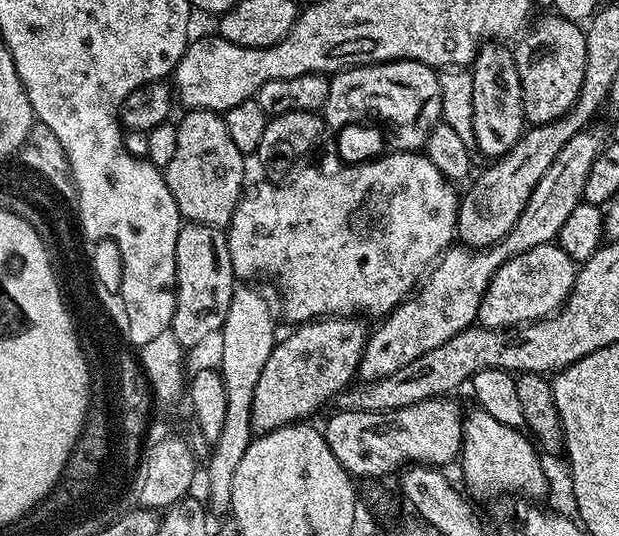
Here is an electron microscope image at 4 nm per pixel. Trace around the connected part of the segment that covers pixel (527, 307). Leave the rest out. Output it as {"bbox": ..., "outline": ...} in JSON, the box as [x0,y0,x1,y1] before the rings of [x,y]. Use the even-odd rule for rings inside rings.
{"bbox":[478,244,577,330],"outline":[[[557,244],[529,248],[513,256],[489,280],[485,296],[481,300],[478,325],[489,330],[501,330],[508,326],[521,326],[525,322],[536,322],[554,314],[569,296],[575,283],[577,264]]]}

